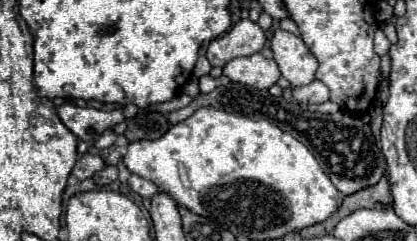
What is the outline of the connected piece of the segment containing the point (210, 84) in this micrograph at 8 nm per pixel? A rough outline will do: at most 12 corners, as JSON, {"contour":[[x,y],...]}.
{"contour":[[225,75],[199,79],[199,91],[211,93],[215,87],[229,83]]}

